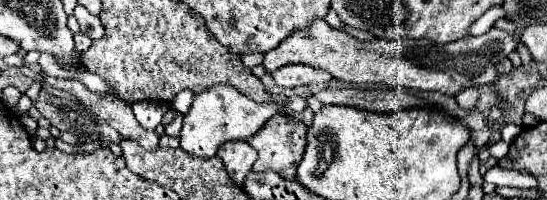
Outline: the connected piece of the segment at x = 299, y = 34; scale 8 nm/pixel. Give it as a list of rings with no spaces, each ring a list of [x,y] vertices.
[[[313,20],[307,28],[297,28],[291,32],[277,48],[267,54],[263,66],[267,72],[289,64],[309,64],[329,72],[335,80],[367,86],[385,84],[393,88],[413,88],[413,90],[437,90],[443,94],[457,94],[465,86],[489,84],[497,78],[495,64],[507,58],[517,46],[517,36],[507,34],[499,28],[491,28],[481,36],[469,36],[451,44],[433,44],[431,40],[359,40],[343,30],[329,26],[325,20]]]

